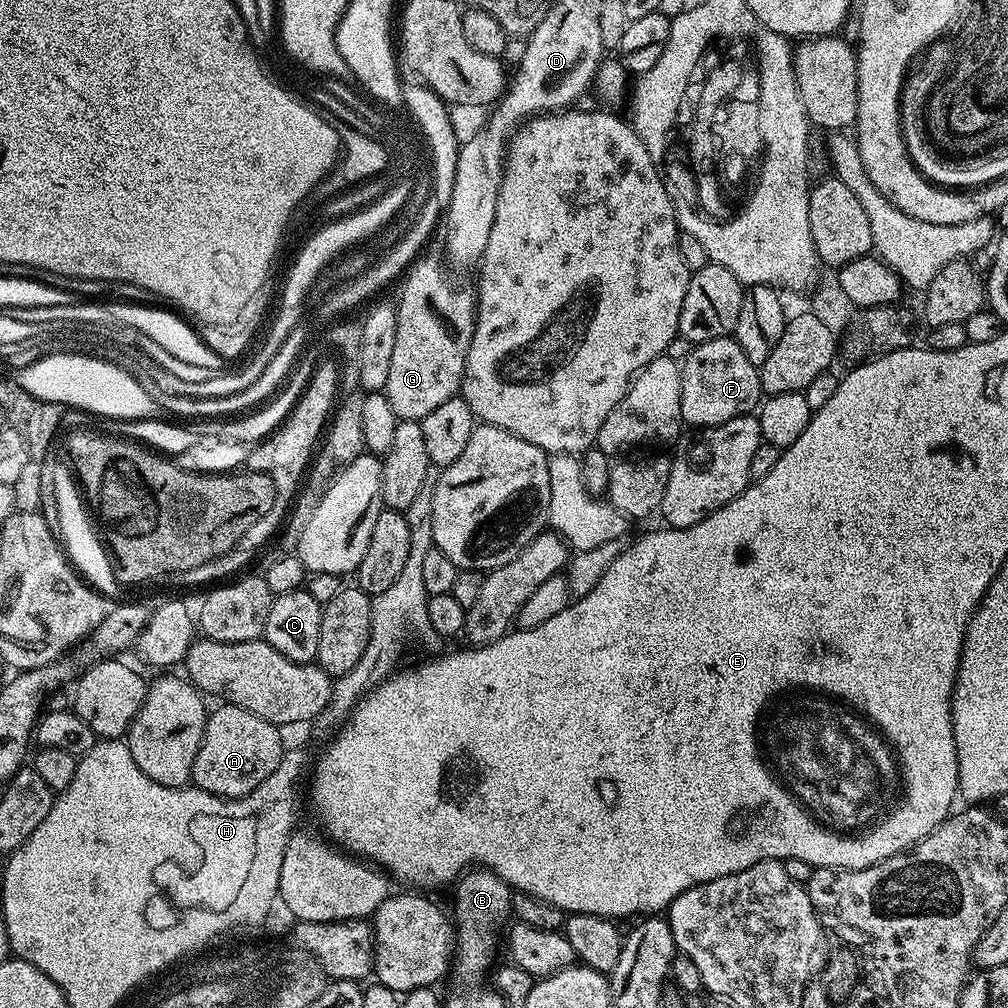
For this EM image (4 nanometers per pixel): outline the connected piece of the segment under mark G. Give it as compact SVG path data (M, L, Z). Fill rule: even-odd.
M421 255L408 269L396 305L398 335L394 338L394 354L386 361L383 393L397 421L421 421L430 410L461 391L468 347L476 325L475 291L471 287L463 288L451 276L453 273L443 259L428 255ZM448 328L456 328L456 336Z

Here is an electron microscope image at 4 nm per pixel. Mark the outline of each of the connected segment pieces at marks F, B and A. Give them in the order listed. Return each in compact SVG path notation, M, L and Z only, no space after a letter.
M723 336L695 345L685 360L681 374L681 421L700 424L701 429L747 416L761 403L760 373L746 358L742 346L732 336Z
M479 866L465 871L464 875L455 881L455 888L454 932L458 937L458 947L454 952L454 972L460 975L464 984L480 984L496 956L495 948L499 944L501 947L502 933L512 916L514 889L505 880L498 878L498 874Z
M227 702L212 708L198 754L194 758L191 783L215 796L235 798L254 791L278 766L284 756L286 743L280 737L281 729L258 718L250 710Z

